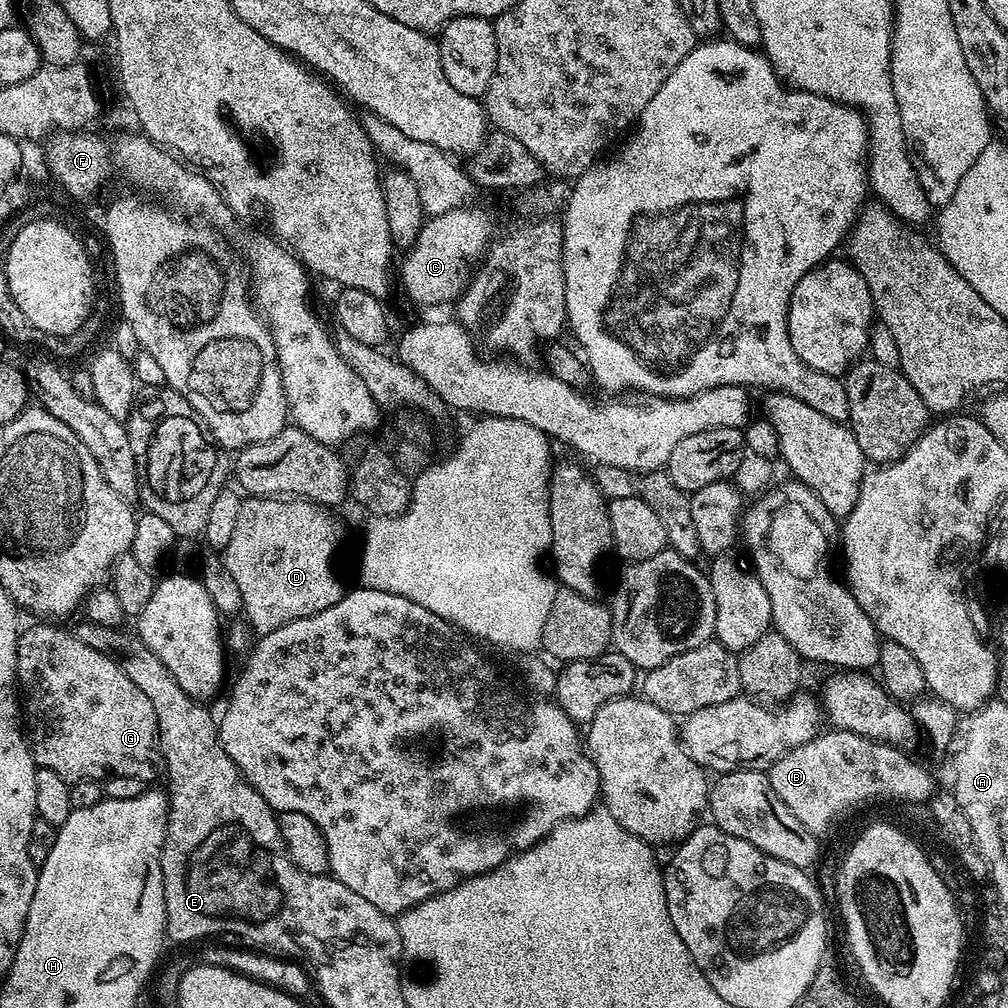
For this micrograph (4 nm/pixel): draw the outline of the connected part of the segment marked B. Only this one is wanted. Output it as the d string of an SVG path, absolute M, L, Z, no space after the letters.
M824 730L810 742L782 754L782 758L770 765L766 775L774 786L774 794L786 802L790 814L820 838L840 816L848 815L848 804L864 800L864 797L891 795L920 799L931 796L934 793L931 774L908 755L907 751L892 744L871 740L862 734Z

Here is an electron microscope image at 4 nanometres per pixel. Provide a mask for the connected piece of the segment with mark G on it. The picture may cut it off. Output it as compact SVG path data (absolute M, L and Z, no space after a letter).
M52 622L32 623L36 624L30 625L25 632L23 629L16 638L16 678L22 693L22 720L26 725L28 750L37 765L54 770L54 774L69 782L100 782L109 776L151 782L159 772L161 775L158 729L150 698L146 698L146 694L142 694L142 690L126 678L120 666L110 657L98 654L94 646L86 646L86 642L78 639L69 629L67 632L64 628L55 628Z

